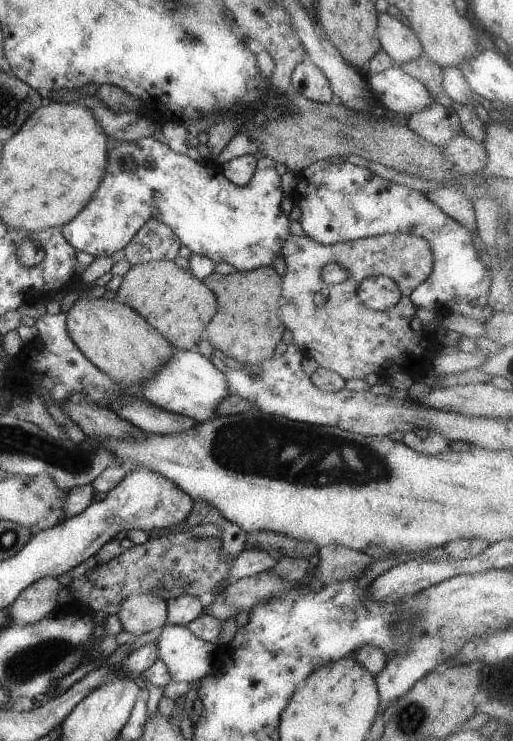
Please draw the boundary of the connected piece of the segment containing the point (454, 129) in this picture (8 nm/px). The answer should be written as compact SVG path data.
M440 103L430 104L422 112L409 116L406 126L434 146L443 147L462 133L460 118L454 110Z

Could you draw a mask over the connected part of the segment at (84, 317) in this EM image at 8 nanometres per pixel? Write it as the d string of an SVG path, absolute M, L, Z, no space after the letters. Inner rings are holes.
M80 298L66 313L66 328L82 354L118 384L136 388L174 356L174 346L158 330L133 308L116 300Z

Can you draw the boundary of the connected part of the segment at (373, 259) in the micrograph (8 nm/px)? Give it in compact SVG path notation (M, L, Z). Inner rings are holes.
M292 233L282 246L282 257L286 263L286 274L281 278L282 290L278 305L280 320L284 328L292 332L294 344L302 349L304 356L314 358L320 367L339 374L345 380L363 379L372 372L378 373L386 366L391 367L396 363L398 365L398 362L407 364L409 367L422 359L420 370L426 370L438 356L462 352L457 345L450 346L446 340L442 342L436 335L429 332L414 333L410 326L410 321L415 316L417 308L412 304L409 296L419 284L429 278L430 272L432 272L432 250L425 238L406 233L388 233L382 236L324 245L312 240L308 235L299 236ZM331 264L340 264L342 268L346 268L348 278L344 282L330 284L322 280L320 276L322 268ZM372 276L388 276L398 284L398 288L401 290L399 307L385 312L376 312L362 304L355 290L358 290L362 280Z

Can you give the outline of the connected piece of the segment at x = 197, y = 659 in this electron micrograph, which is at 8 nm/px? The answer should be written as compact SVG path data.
M166 624L157 642L158 658L166 664L171 680L192 682L204 678L214 665L215 643L194 636L187 626Z

